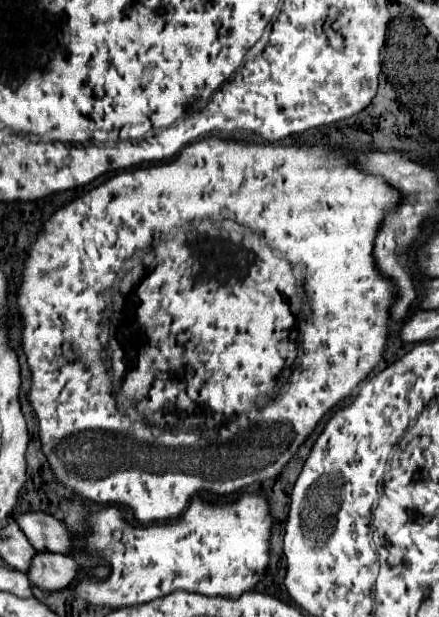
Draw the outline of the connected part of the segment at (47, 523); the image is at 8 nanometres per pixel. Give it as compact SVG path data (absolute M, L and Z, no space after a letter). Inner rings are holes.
M21 513L17 519L21 531L37 551L51 551L51 553L69 553L73 545L73 535L69 529L47 513Z

